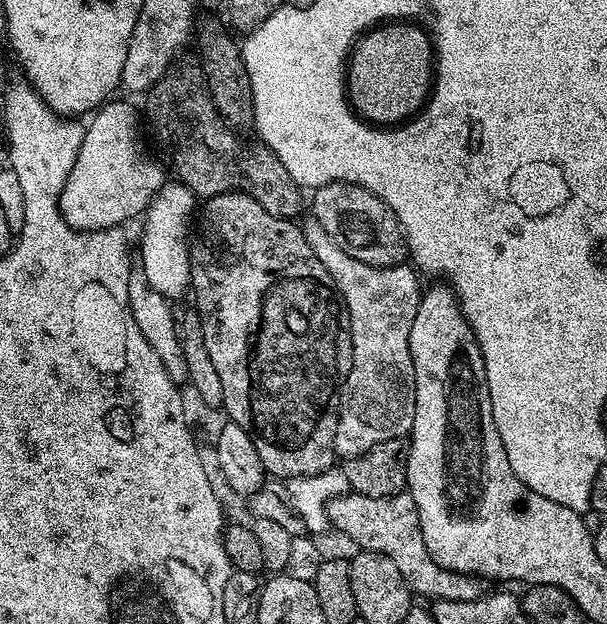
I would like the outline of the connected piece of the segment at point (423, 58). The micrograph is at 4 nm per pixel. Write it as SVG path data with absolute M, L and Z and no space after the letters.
M413 22L384 23L355 42L347 64L347 98L355 113L369 124L392 127L415 116L433 86L433 42L427 30Z

